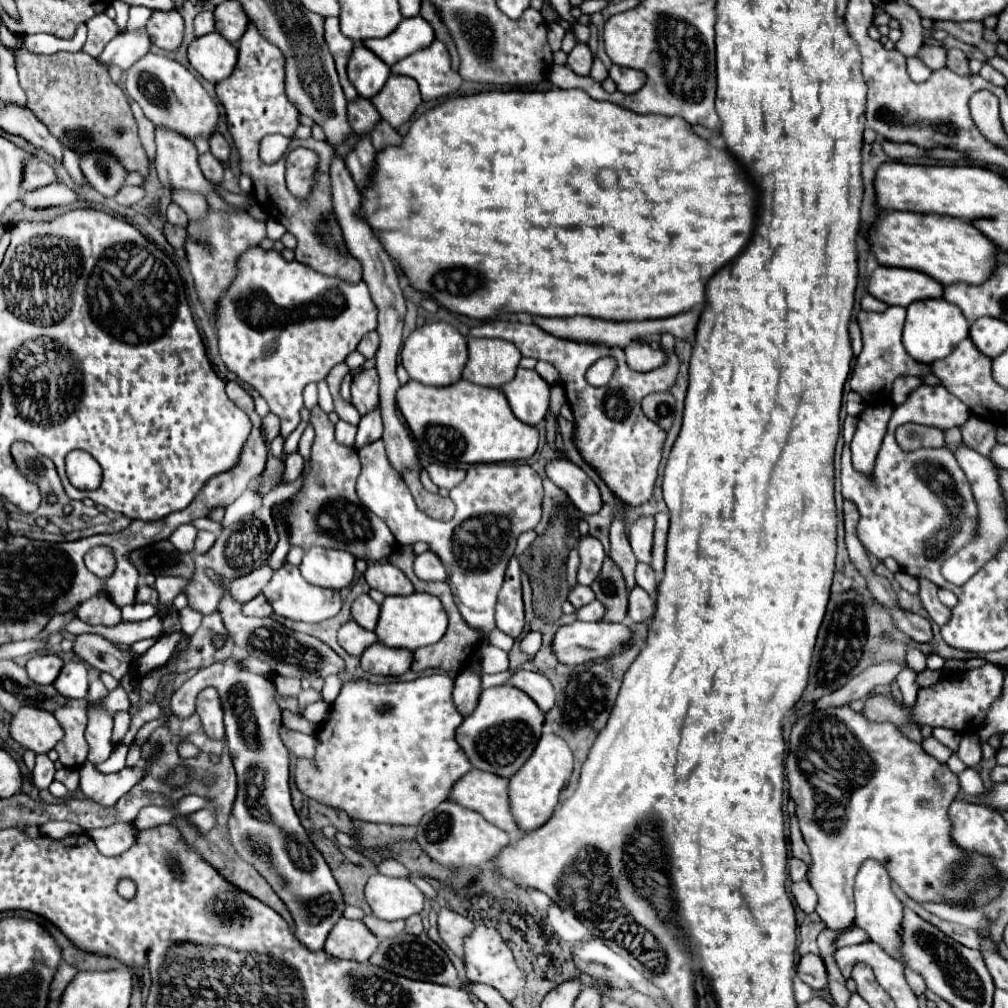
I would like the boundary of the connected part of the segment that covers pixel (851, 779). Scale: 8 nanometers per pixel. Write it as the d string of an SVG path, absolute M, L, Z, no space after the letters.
M848 705L816 709L800 717L792 727L786 771L790 797L796 801L800 817L800 831L812 855L806 879L818 893L816 913L826 927L842 929L854 921L852 885L866 859L878 859L894 881L920 903L982 909L1002 893L1004 877L992 867L992 857L962 849L950 837L948 807L960 793L958 777L948 765L938 763L920 745L906 739L892 723L870 723Z

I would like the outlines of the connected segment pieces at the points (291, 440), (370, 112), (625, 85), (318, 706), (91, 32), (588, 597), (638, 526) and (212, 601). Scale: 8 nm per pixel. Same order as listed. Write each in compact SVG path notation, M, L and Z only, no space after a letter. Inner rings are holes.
M301 421L297 428L288 435L288 437L286 437L286 445L284 445L284 455L282 455L282 459L286 459L286 455L288 455L288 453L292 453L292 451L296 451L296 449L298 449L299 440L307 425L307 422Z
M360 97L358 101L348 103L348 121L356 135L370 135L382 117L368 99Z
M612 65L610 77L618 85L618 91L622 91L622 93L634 93L644 85L644 73L636 71L636 69L626 69L620 65Z
M316 701L312 705L308 705L302 715L312 721L312 723L320 723L320 721L326 721L326 713L330 713L330 705L326 701Z
M105 13L96 15L86 25L88 25L88 39L86 39L82 51L92 57L98 57L102 53L102 49L106 47L106 43L112 41L120 33L118 25Z
M574 585L572 589L570 589L570 593L568 593L568 601L576 607L576 609L580 609L582 605L586 605L586 603L590 603L590 601L594 601L596 597L594 597L594 591L592 589L588 589L588 587L584 587L584 585Z
M640 517L632 523L628 531L628 539L632 545L632 551L638 561L650 563L652 557L652 537L654 537L654 517Z
M194 579L194 581L182 591L182 593L188 597L188 605L190 605L192 609L200 611L202 615L214 613L214 611L218 609L218 601L222 599L222 587L216 585L216 583L212 583L212 581L208 579L206 591L202 593L202 591L198 591L196 583L198 583L198 581Z

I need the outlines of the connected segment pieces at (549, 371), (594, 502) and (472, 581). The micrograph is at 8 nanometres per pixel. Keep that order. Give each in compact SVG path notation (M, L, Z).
M538 361L536 363L536 371L542 379L546 379L550 385L560 385L560 375L558 371L550 365L550 363L544 363L544 361Z
M552 459L546 463L546 475L548 479L558 485L560 489L564 489L568 493L568 497L572 499L572 503L576 507L580 507L582 513L598 513L602 507L602 499L600 499L600 491L594 485L594 481L572 461L568 459Z
M382 439L372 441L366 449L360 449L358 455L362 463L356 487L360 501L390 527L400 545L418 541L430 545L446 567L448 585L464 621L480 629L486 641L488 633L496 627L496 595L502 587L506 565L514 555L516 539L520 533L534 529L542 517L544 490L538 473L529 464L516 467L500 462L467 466L464 481L450 491L450 499L456 503L456 515L448 523L442 523L426 519L424 513L416 509L406 483L388 463Z

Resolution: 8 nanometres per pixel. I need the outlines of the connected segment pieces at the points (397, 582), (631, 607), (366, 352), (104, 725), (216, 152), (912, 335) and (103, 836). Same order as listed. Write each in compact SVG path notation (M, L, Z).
M388 561L370 563L364 571L364 579L372 589L382 591L384 595L410 595L414 593L414 587L410 579Z
M638 585L630 591L630 597L628 597L628 619L632 623L640 623L640 621L646 621L654 615L654 599L642 591Z
M370 331L366 333L366 337L358 343L358 351L366 357L366 359L372 359L378 351L378 331Z
M98 678L90 682L88 691L88 727L86 727L86 741L90 745L88 761L92 763L104 763L114 745L110 743L112 735L112 715L106 713L102 707L102 701L109 694L108 689Z
M214 133L210 137L210 151L220 161L228 161L230 159L230 145L226 143L226 139L220 133Z
M924 299L908 307L902 343L914 361L932 363L936 359L948 357L958 347L958 343L968 337L968 327L968 321L962 317L956 305L950 305L946 299Z
M120 823L112 825L110 831L98 831L92 829L86 835L96 843L100 853L104 855L120 855L134 843L134 823Z

